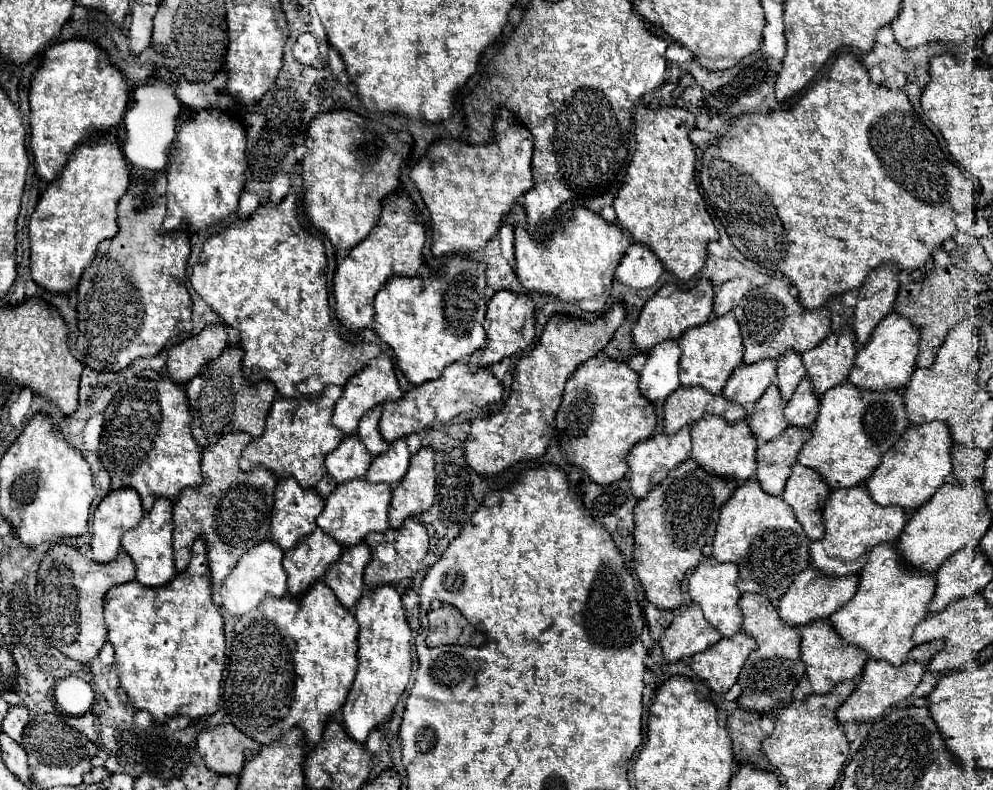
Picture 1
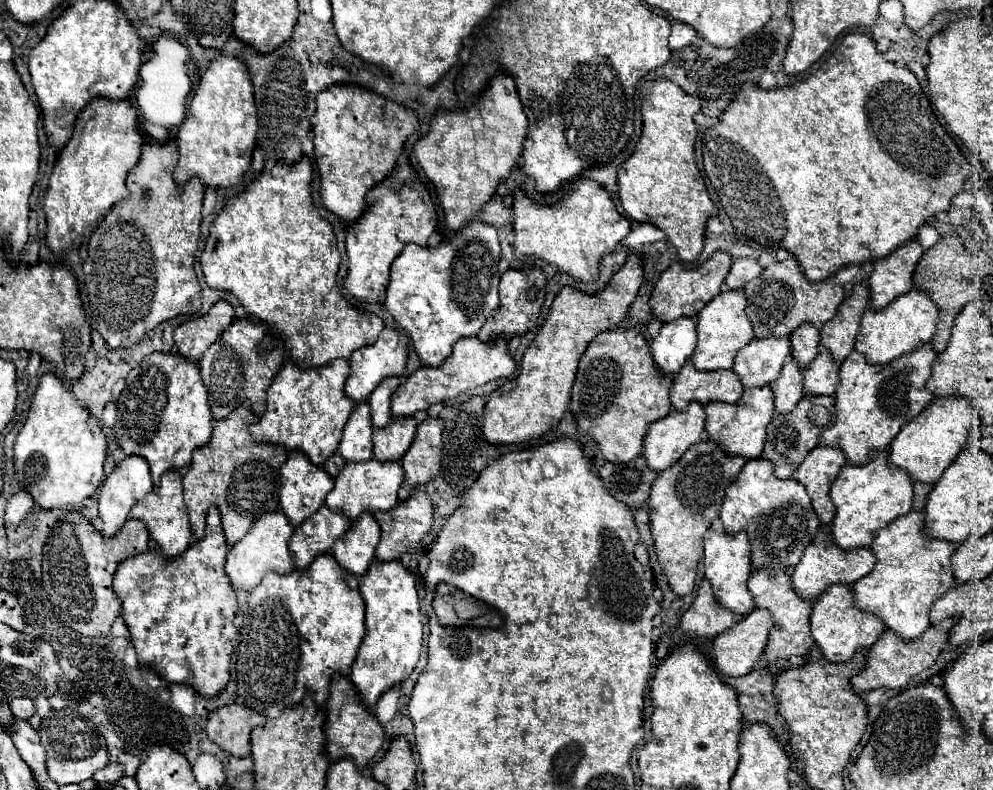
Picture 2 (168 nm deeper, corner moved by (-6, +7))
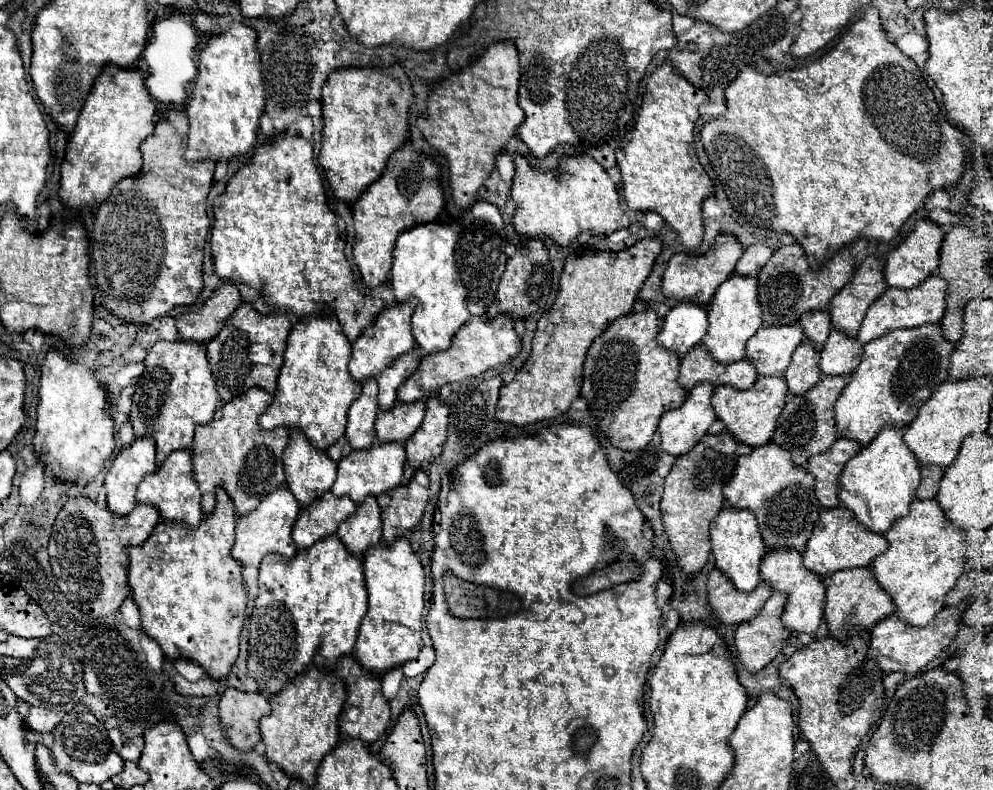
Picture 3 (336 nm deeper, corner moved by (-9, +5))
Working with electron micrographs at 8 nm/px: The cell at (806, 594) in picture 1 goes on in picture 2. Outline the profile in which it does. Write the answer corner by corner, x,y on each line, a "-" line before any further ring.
822,524
820,530
816,532
816,538
804,550
800,562
796,564
796,570
792,574
792,584
794,584
794,590
800,594
800,598
814,600
832,584
854,584
862,576
870,574
874,564
876,564
876,556
870,548
852,550
852,554
842,554
842,550
836,550
836,546
832,546
832,526

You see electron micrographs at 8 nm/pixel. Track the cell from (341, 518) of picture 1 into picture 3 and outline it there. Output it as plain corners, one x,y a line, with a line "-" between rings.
379,444
371,446
367,452
351,452
347,460
339,462
337,480
331,488
335,496
349,496
355,504
361,504
367,496
381,496
395,490
401,484
405,466
405,448
401,444

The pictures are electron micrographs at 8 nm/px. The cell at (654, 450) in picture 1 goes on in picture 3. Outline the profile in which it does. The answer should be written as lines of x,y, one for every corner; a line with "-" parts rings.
699,384
691,390
681,408
669,410
661,416
657,432
661,436
663,452
671,456
683,456
689,452
717,420
711,406
711,384

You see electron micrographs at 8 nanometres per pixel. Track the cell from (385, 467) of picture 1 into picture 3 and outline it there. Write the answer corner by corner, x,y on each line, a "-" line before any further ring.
395,404
391,410
379,412
375,420
377,442
407,442
421,426
423,416
425,404

